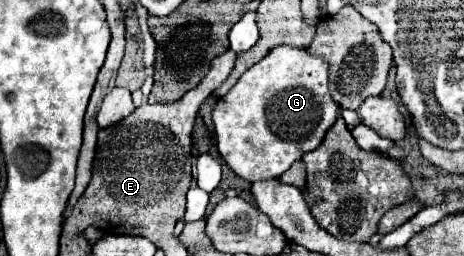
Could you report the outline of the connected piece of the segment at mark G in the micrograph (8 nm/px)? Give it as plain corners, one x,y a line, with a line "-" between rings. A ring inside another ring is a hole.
280,46
248,68
232,90
218,98
212,120
216,146
224,162
244,180
282,176
306,152
320,146
340,108
328,92
328,64
308,50

